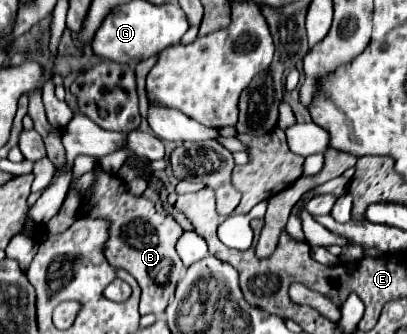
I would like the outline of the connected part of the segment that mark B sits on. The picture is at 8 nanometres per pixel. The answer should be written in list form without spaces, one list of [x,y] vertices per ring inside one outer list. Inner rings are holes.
[[[96,162],[94,166],[96,186],[92,186],[92,210],[86,210],[88,218],[102,218],[108,226],[108,240],[104,246],[104,256],[108,264],[116,270],[126,270],[140,284],[140,314],[162,314],[168,306],[168,300],[174,294],[182,262],[174,250],[182,226],[176,220],[166,218],[148,198],[134,198],[124,188],[124,182],[110,174]]]

